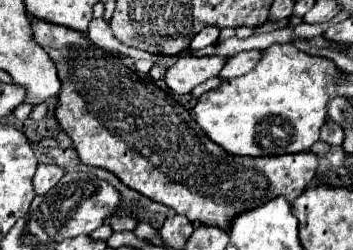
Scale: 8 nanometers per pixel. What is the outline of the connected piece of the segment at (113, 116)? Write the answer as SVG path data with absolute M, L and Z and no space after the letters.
M32 17L34 41L50 55L58 69L58 79L62 89L56 103L56 119L62 131L72 139L74 149L80 155L80 161L90 167L102 167L114 173L124 185L136 189L138 193L168 205L180 215L186 215L190 221L200 221L206 225L216 225L226 229L226 223L242 211L254 209L278 195L284 195L290 203L304 193L312 183L318 169L318 157L312 151L296 155L278 155L278 157L234 157L228 155L220 145L212 143L194 117L172 99L156 81L142 79L132 73L118 55L104 53L100 47L92 45L90 39L80 31L44 23Z

